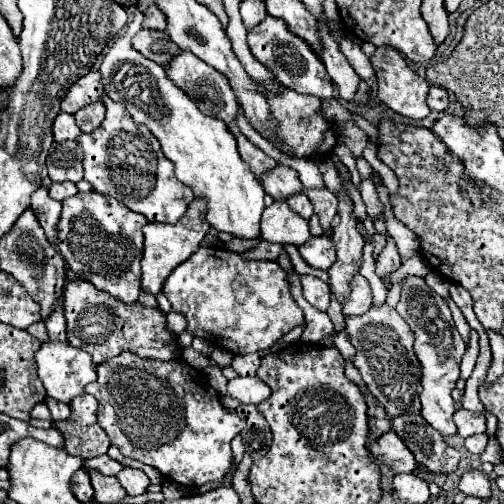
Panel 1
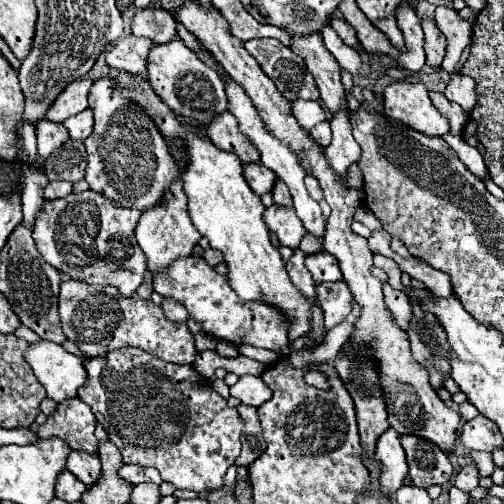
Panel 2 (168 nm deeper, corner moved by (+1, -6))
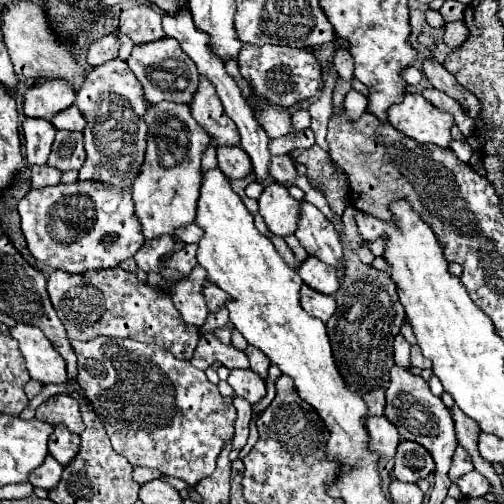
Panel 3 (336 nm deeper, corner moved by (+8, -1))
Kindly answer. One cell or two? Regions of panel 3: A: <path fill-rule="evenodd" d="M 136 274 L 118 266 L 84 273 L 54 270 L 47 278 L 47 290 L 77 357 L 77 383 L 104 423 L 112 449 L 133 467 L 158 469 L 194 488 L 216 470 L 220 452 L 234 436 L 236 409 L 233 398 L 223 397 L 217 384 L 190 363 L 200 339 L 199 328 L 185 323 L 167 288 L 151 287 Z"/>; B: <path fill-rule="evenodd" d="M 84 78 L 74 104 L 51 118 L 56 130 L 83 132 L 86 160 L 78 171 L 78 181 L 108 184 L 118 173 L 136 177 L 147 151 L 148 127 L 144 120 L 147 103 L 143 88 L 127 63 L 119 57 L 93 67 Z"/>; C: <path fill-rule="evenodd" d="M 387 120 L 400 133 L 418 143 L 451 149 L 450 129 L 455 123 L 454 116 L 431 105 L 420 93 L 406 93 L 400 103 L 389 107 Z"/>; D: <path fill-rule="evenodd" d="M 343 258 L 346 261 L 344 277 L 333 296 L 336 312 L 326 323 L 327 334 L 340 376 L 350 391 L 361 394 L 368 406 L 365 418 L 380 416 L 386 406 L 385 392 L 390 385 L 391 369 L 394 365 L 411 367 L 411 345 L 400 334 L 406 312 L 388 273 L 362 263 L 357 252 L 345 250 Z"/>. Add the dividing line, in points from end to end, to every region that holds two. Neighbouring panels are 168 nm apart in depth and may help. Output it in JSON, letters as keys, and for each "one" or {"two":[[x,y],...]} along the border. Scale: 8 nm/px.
{"A":{"two":[[69,340],[88,340],[101,335],[128,337],[157,344],[177,357],[189,360]]},"B":{"two":[[74,104],[85,120],[83,131]]},"C":"one","D":{"two":[[399,333],[392,343],[395,364]]}}

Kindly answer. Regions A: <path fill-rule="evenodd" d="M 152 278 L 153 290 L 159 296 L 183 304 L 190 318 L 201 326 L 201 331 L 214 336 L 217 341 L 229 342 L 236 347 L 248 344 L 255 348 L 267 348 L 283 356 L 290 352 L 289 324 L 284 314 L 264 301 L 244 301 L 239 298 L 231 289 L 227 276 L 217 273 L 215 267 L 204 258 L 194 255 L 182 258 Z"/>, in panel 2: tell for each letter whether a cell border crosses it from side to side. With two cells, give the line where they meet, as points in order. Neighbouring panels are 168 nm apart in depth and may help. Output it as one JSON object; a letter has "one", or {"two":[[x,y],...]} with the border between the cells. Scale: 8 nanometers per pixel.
{"A":"one"}

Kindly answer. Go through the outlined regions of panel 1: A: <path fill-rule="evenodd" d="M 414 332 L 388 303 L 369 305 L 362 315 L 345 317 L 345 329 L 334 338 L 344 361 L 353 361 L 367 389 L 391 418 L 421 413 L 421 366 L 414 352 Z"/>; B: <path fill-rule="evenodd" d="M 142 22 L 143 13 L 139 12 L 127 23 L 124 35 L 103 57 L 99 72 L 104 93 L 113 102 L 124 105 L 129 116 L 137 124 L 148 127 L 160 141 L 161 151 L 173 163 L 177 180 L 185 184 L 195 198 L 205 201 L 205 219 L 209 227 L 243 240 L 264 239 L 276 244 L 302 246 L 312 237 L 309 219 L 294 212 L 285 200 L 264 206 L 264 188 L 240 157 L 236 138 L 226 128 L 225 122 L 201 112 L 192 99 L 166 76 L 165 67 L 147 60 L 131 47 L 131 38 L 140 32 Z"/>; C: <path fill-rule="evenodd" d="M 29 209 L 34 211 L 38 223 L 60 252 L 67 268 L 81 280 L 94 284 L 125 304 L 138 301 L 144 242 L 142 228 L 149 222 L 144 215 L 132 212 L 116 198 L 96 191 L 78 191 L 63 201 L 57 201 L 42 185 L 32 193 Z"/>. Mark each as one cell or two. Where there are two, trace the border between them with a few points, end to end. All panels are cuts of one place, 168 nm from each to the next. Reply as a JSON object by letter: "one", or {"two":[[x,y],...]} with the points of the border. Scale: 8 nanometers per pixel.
{"A":{"two":[[345,329],[344,333],[354,351],[353,360]]},"B":{"two":[[267,207],[262,212],[259,220],[259,230],[262,238]]},"C":{"two":[[61,201],[57,222],[54,243]]}}

